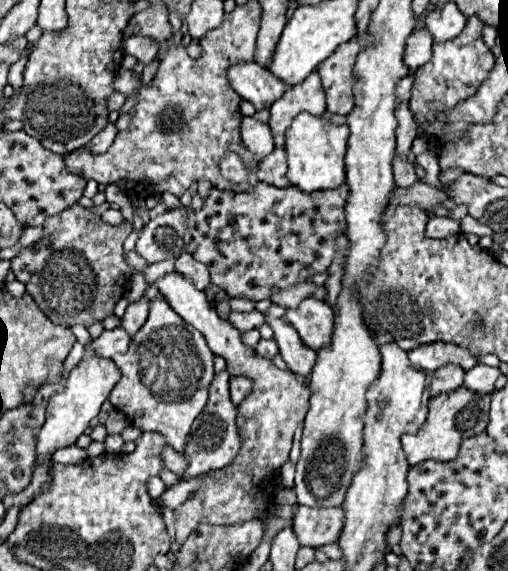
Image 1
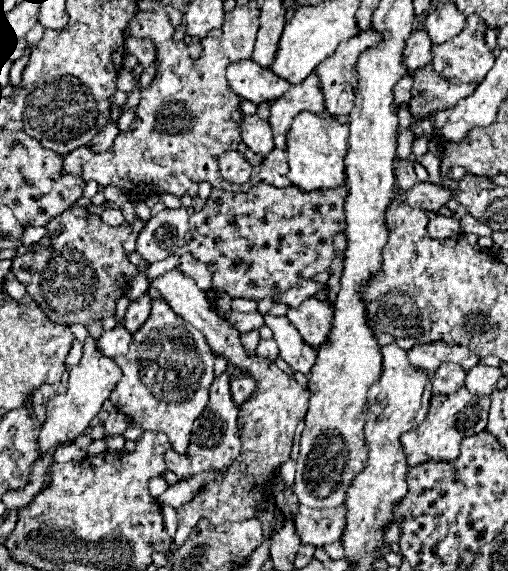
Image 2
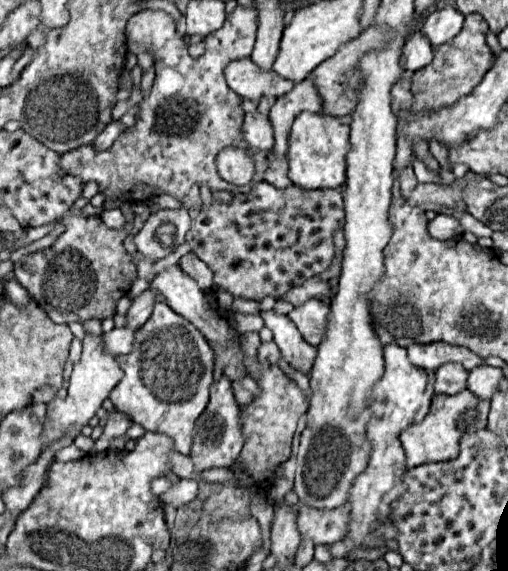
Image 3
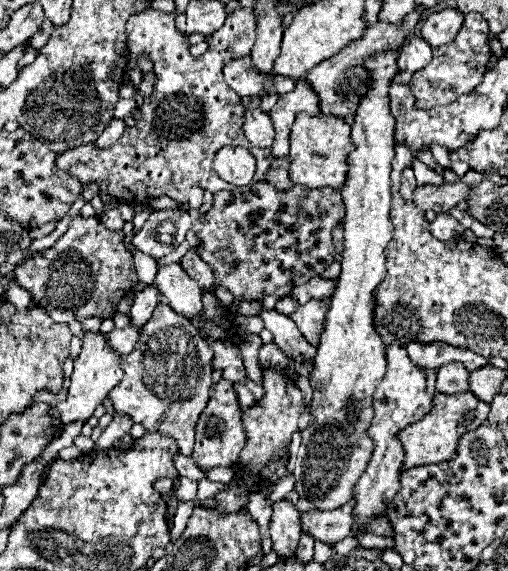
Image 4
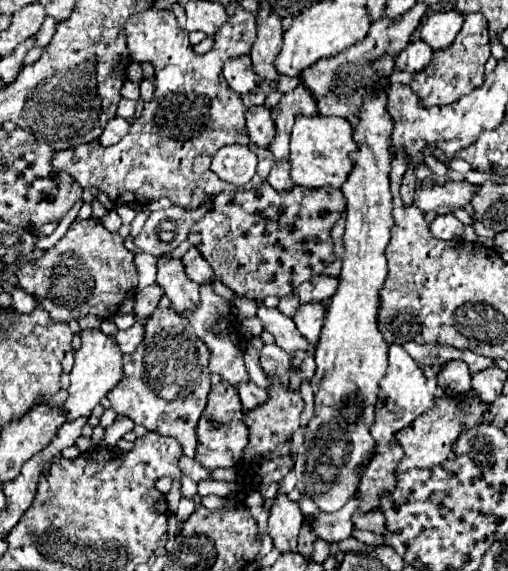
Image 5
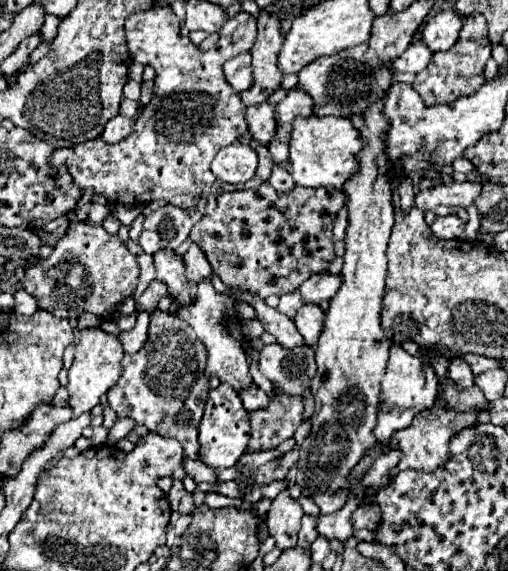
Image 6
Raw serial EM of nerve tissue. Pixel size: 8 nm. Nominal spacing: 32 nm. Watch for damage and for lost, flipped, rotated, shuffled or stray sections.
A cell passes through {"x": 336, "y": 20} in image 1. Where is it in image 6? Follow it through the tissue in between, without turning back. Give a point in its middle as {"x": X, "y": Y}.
{"x": 347, "y": 21}

